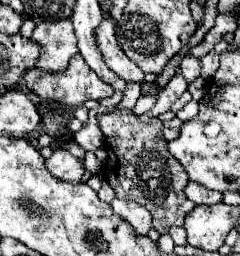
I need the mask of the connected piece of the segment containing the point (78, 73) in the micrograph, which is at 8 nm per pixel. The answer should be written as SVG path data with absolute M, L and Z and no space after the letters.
M80 54L72 56L64 72L44 72L30 68L24 74L26 86L40 98L62 102L66 106L78 106L86 100L100 100L114 94L114 88L106 84Z

